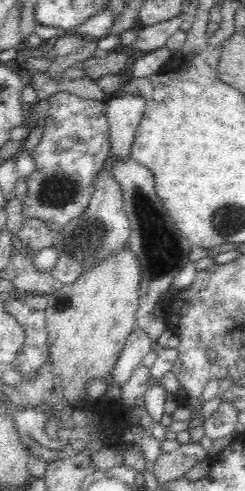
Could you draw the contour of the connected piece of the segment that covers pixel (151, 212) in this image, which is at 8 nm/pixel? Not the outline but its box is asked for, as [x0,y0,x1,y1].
[107,155,192,341]

